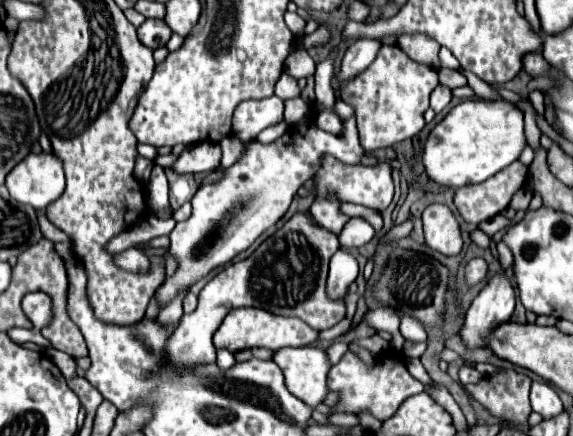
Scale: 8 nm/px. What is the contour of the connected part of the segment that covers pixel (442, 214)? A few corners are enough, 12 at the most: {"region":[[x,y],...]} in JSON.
{"region":[[430,204],[424,236],[432,250],[454,256],[462,232],[446,204]]}

